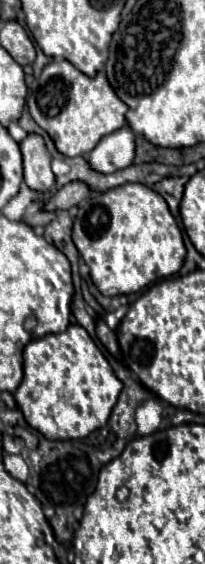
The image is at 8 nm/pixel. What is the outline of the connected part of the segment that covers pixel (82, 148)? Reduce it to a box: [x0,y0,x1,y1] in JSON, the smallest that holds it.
[28,59,128,157]

